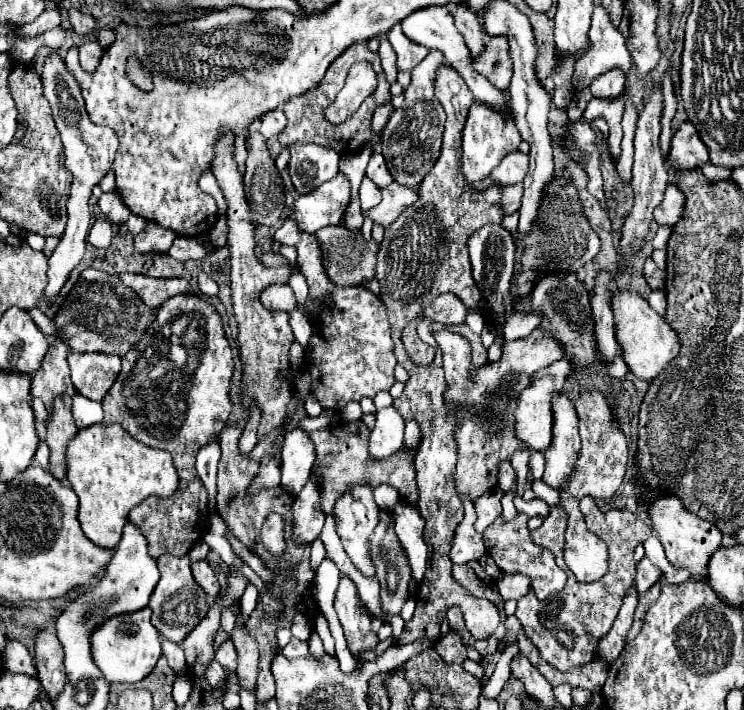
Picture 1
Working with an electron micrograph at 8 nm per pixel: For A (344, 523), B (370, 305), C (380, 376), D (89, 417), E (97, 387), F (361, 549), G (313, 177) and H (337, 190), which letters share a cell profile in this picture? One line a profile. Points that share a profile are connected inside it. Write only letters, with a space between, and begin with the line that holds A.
A F
B C
D
E
G
H

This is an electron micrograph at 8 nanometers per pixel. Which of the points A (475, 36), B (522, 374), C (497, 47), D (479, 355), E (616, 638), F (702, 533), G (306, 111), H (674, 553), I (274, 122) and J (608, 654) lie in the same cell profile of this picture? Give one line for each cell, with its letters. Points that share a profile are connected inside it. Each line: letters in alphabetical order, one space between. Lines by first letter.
A
B
C
D
E J
F H
G
I

